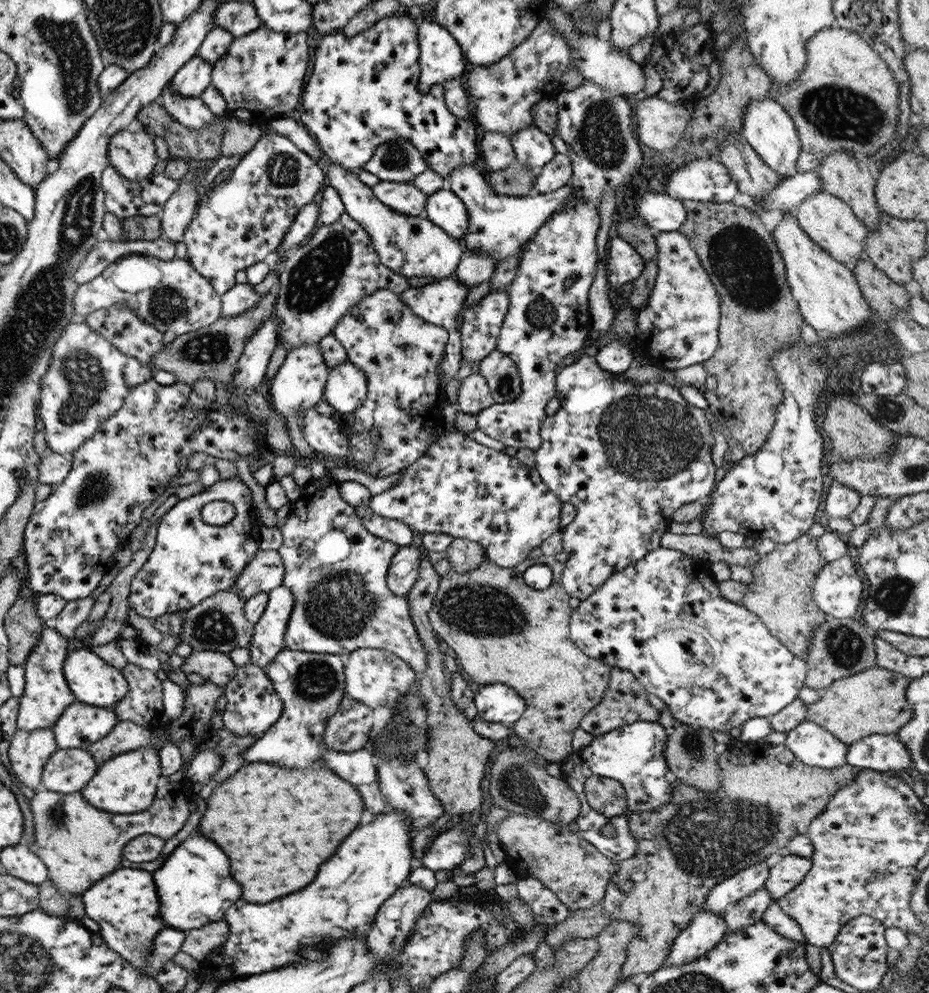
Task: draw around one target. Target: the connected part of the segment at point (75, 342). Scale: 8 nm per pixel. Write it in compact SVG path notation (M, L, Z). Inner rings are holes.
M84 319L70 321L56 339L52 350L52 362L41 379L41 396L38 405L39 427L44 429L46 444L52 451L65 456L72 453L86 443L100 426L111 418L114 413L124 405L125 397L136 386L152 380L153 370L142 365L140 361L125 356L111 342L92 330Z

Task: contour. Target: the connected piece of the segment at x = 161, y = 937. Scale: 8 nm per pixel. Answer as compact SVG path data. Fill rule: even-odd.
M166 928L162 932L156 934L154 944L152 944L152 952L146 958L146 966L140 972L142 976L151 977L151 972L161 970L166 961L180 950L182 942L184 942L185 931L182 929Z

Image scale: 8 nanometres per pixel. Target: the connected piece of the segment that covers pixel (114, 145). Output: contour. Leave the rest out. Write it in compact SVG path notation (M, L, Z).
M137 127L112 135L107 156L109 165L116 167L116 171L130 181L146 179L159 161L154 141L148 133L140 131Z

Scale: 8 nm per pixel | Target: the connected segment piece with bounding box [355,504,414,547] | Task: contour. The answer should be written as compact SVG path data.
M362 504L355 510L360 520L362 520L364 528L370 534L402 547L410 545L410 542L412 542L412 538L414 538L413 530L404 522L374 514L369 504Z

